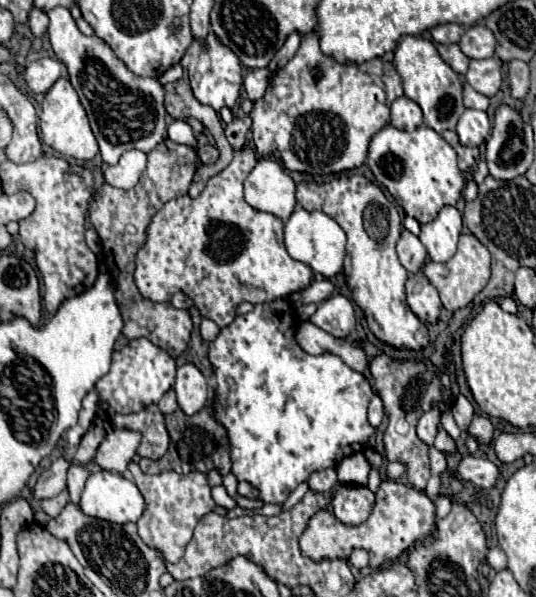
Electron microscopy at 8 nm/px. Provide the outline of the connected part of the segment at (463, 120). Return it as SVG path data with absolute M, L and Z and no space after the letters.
M465 110L457 122L457 134L463 146L481 146L491 132L491 120L487 112Z

